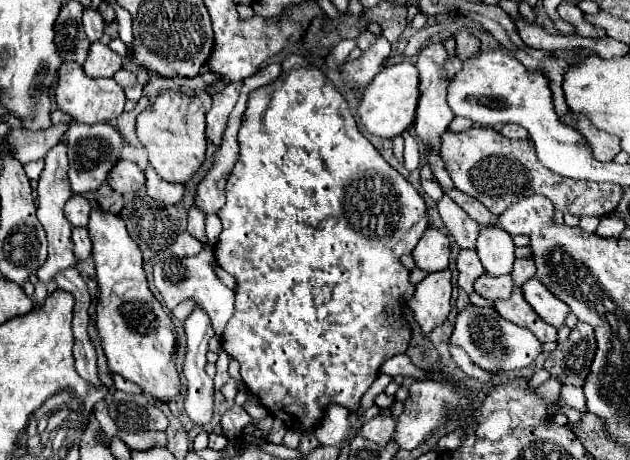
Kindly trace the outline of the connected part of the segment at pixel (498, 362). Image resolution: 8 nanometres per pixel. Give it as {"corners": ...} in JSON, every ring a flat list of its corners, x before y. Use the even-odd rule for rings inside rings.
{"corners":[[467,306,463,312,459,312,451,342,461,346,479,368,493,370,499,374,521,370,541,354,541,342,529,330,505,322,491,308,479,308,479,306]]}

